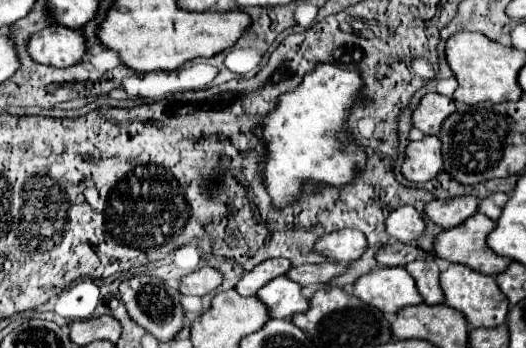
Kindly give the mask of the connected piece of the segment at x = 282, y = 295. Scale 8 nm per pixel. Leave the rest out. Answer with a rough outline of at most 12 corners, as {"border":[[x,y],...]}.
{"border":[[287,275],[261,287],[257,297],[277,319],[309,309],[303,287]]}

